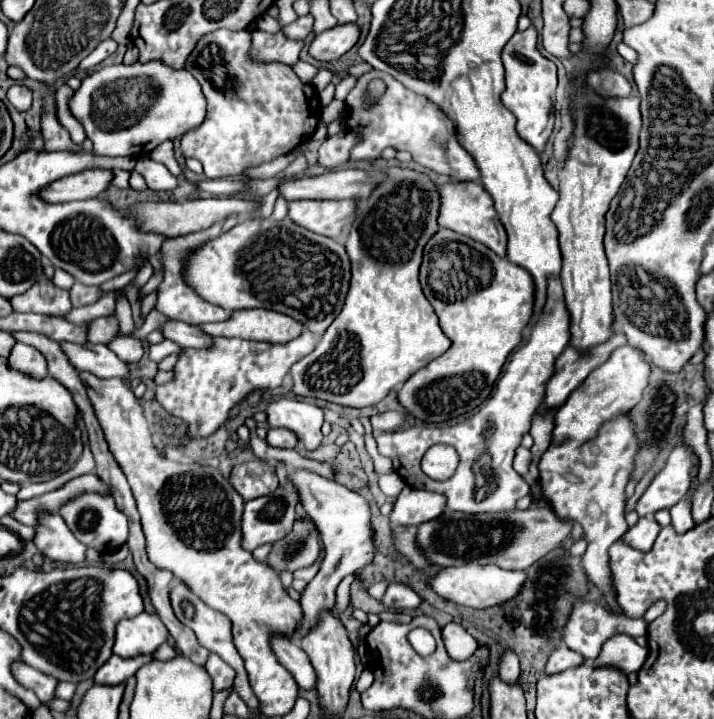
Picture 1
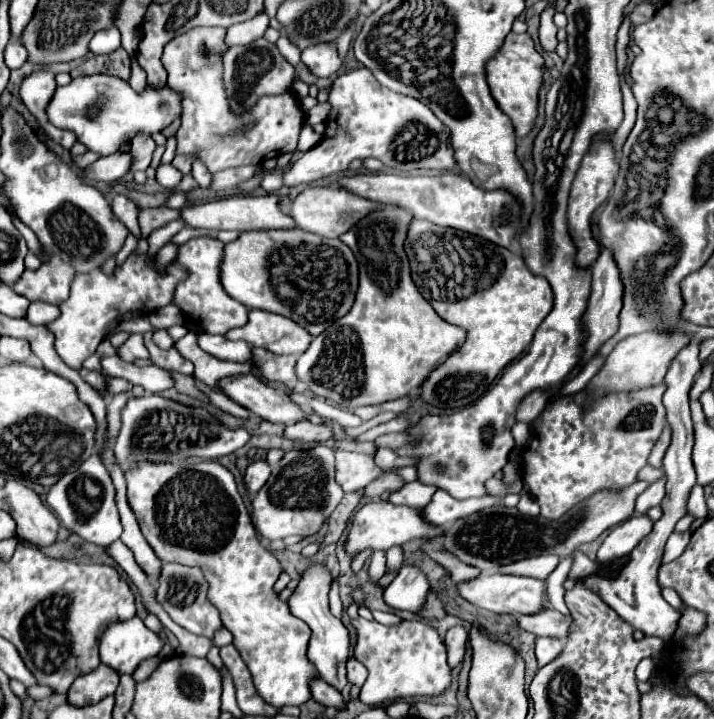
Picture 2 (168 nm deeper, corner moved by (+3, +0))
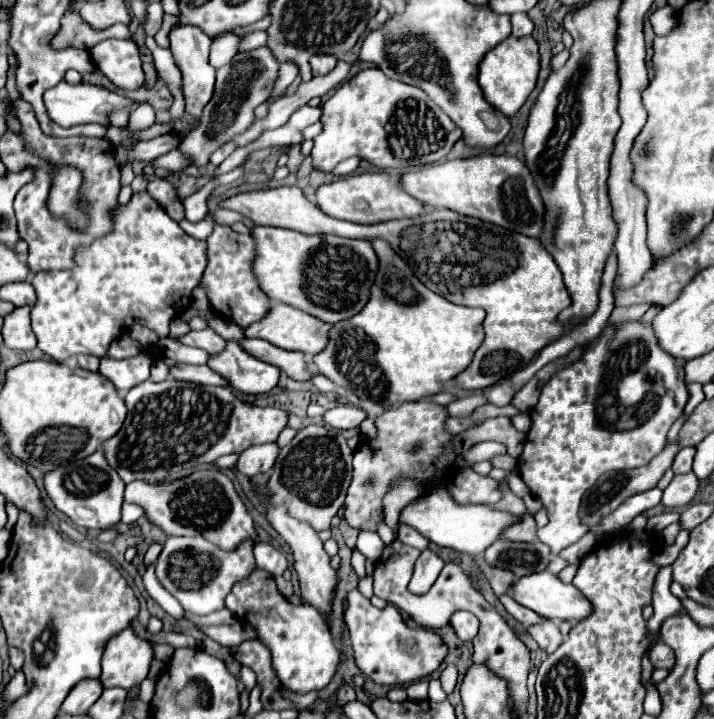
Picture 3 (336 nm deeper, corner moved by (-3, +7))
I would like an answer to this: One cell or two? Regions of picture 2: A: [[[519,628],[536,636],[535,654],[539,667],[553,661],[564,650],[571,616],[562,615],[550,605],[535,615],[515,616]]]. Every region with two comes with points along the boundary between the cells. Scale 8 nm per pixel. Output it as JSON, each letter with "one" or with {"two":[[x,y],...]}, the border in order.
{"A":{"two":[[536,637],[545,635],[557,636],[564,640]]}}

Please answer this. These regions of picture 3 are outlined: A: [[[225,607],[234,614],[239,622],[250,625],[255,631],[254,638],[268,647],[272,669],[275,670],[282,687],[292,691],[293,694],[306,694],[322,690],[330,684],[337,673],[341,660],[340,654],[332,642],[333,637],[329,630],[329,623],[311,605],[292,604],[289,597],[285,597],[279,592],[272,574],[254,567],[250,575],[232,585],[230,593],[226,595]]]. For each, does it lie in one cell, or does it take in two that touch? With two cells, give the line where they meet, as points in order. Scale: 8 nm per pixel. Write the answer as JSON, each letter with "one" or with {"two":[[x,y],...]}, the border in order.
{"A":"one"}

